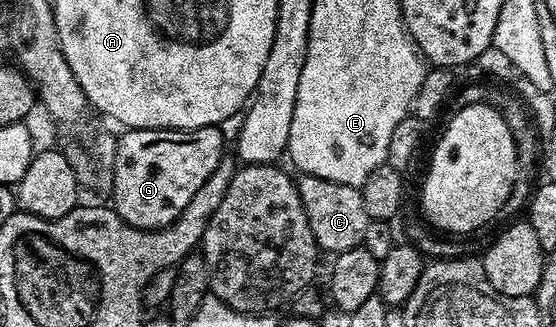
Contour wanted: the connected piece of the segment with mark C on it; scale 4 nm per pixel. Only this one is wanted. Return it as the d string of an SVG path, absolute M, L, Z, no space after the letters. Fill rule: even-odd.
M304 174L298 176L297 186L301 205L305 209L305 217L309 217L309 229L313 229L315 244L320 252L338 253L362 244L365 229L369 229L371 218L369 213L365 213L365 201L360 188Z

